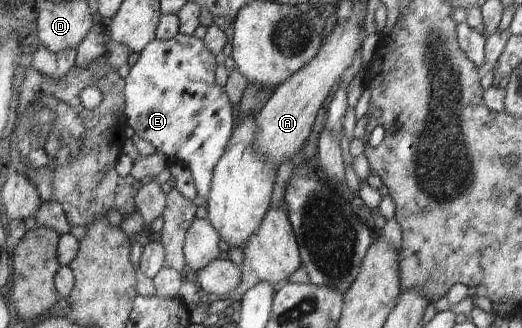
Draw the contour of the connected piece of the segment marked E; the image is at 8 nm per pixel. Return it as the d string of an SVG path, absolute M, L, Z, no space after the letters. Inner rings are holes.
M177 33L171 40L153 39L140 52L139 59L124 78L124 115L134 134L155 147L170 163L183 162L191 171L198 196L207 198L215 165L227 146L233 125L232 102L226 88L215 81L215 55L204 45L203 40Z

